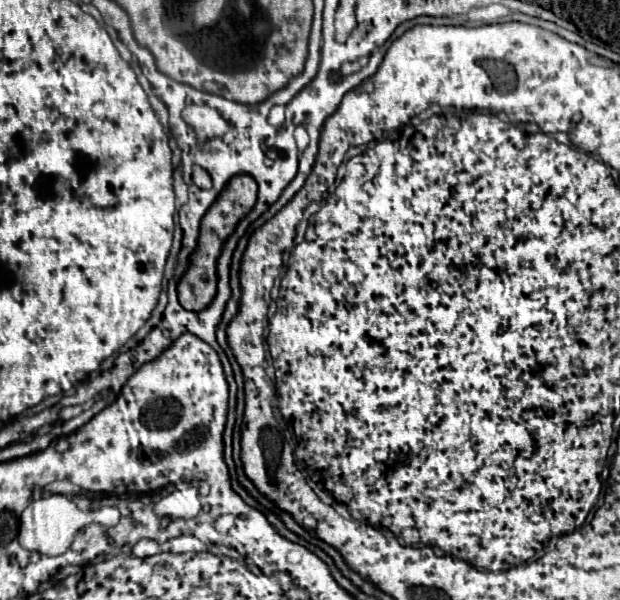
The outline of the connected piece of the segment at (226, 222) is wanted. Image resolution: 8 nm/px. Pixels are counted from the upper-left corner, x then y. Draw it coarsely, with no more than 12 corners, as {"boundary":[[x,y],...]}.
{"boundary":[[236,176],[202,218],[178,300],[200,312],[218,290],[218,258],[256,206],[258,186]]}

